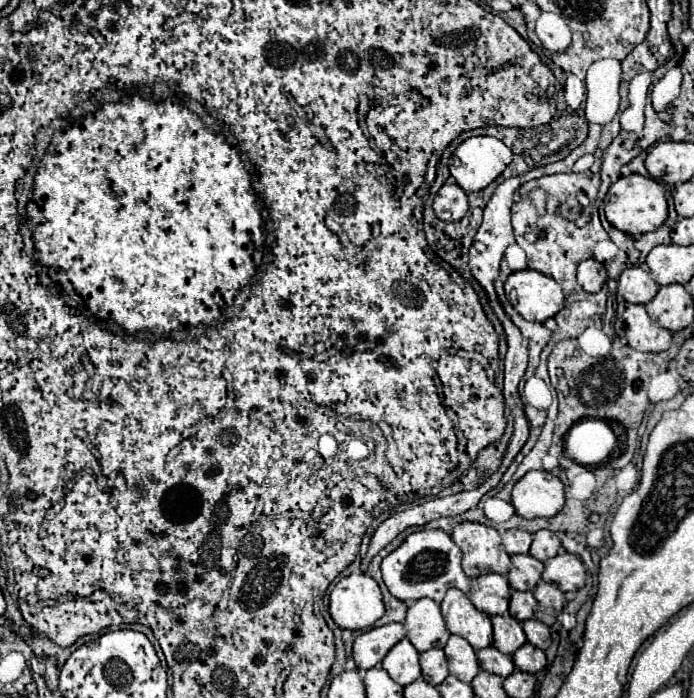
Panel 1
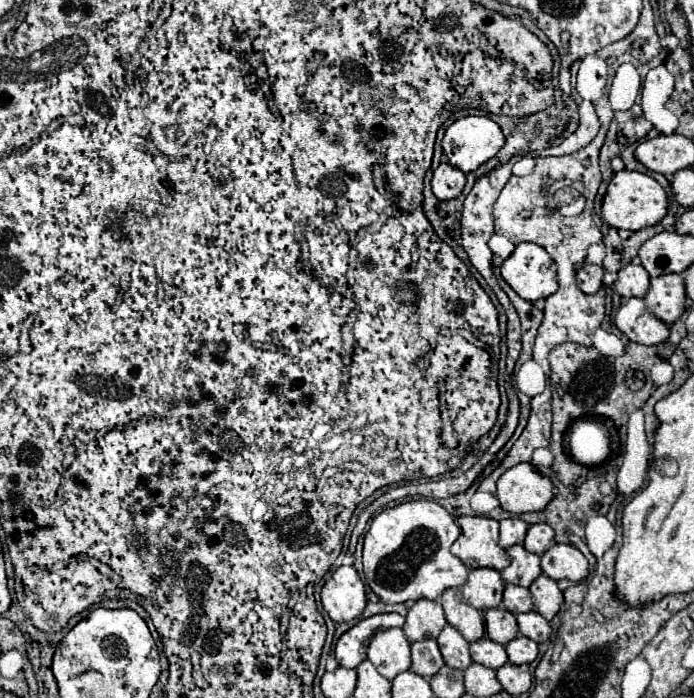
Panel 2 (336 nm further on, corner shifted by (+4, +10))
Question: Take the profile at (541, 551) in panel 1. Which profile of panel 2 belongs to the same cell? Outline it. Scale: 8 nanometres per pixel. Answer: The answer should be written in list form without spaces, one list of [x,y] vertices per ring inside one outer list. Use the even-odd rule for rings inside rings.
[[[534,524],[528,528],[524,548],[536,552],[538,556],[544,554],[554,544],[554,530],[548,524]]]

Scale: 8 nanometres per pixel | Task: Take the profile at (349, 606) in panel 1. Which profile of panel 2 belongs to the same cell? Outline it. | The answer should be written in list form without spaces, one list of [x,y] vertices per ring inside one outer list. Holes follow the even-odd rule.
[[[340,566],[324,584],[320,598],[334,622],[356,620],[366,608],[366,588],[354,566]]]

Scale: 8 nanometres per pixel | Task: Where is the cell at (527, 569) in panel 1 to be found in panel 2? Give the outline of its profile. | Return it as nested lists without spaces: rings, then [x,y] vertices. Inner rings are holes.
[[[512,546],[508,548],[510,566],[504,568],[502,580],[516,584],[516,586],[530,586],[540,574],[540,556],[528,552],[524,546]]]

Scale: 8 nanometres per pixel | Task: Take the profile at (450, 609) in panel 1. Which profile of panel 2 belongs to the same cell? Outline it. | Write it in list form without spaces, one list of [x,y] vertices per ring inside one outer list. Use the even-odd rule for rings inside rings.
[[[448,588],[440,596],[440,602],[448,624],[454,626],[468,642],[476,642],[484,636],[484,614],[464,600],[460,588]]]

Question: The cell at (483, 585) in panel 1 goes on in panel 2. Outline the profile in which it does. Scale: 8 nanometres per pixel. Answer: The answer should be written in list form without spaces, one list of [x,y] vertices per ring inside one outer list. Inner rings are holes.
[[[476,568],[468,574],[468,582],[462,586],[462,594],[470,606],[484,612],[496,608],[502,602],[504,580],[494,568]]]

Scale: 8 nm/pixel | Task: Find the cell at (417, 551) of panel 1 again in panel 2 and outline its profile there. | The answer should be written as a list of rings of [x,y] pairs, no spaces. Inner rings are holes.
[[[434,500],[386,508],[372,520],[364,536],[364,578],[372,592],[388,604],[420,598],[438,600],[446,588],[462,586],[468,576],[462,560],[450,552],[458,536],[460,528],[454,518]]]

